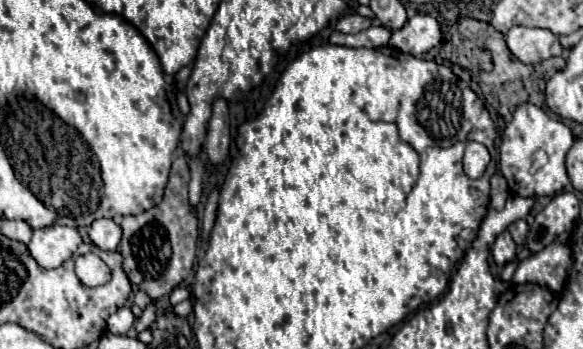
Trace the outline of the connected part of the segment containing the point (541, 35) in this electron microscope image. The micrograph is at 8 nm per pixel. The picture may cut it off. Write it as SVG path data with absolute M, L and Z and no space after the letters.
M512 27L506 33L506 43L512 55L522 63L540 63L564 53L560 41L546 29Z

